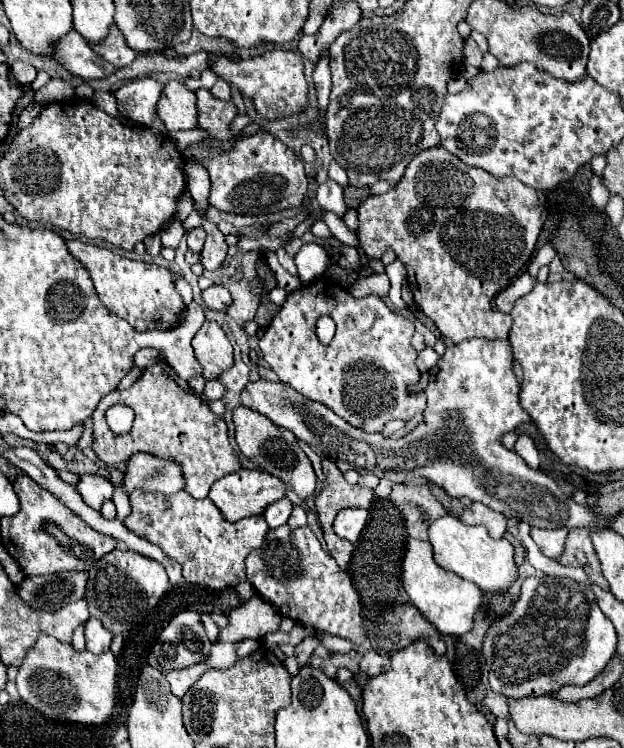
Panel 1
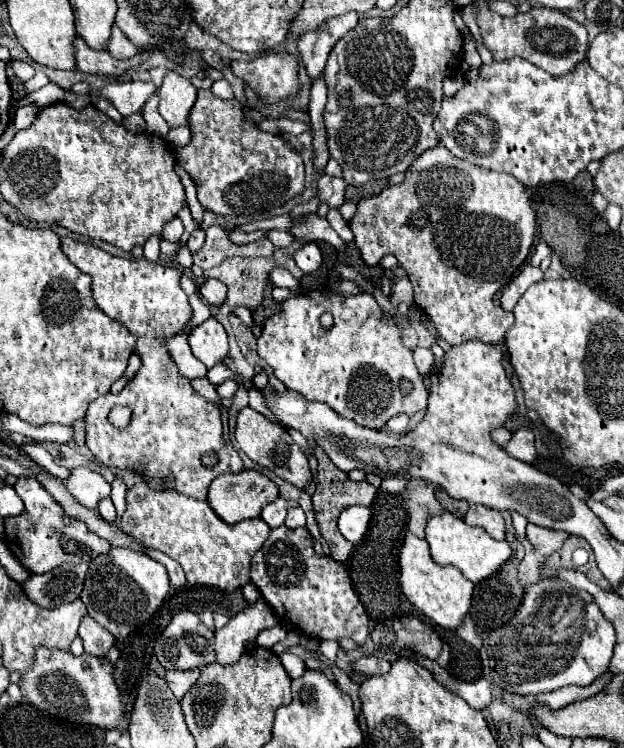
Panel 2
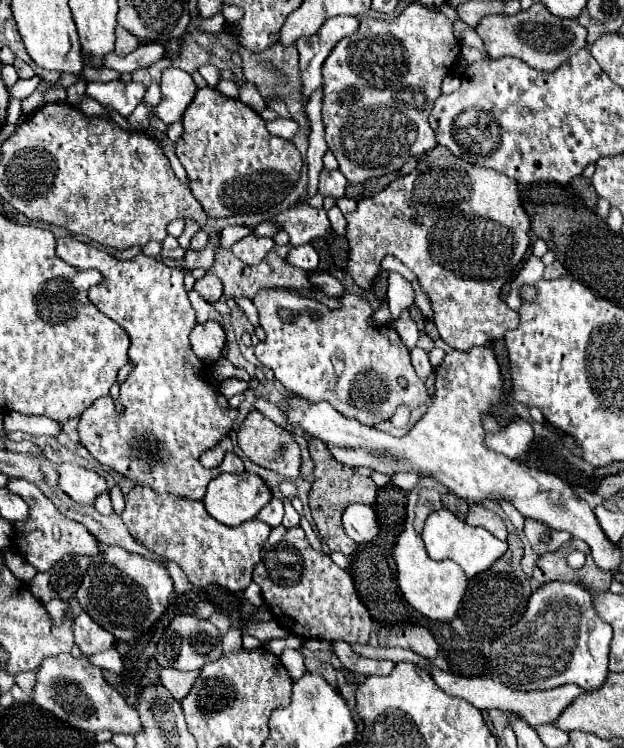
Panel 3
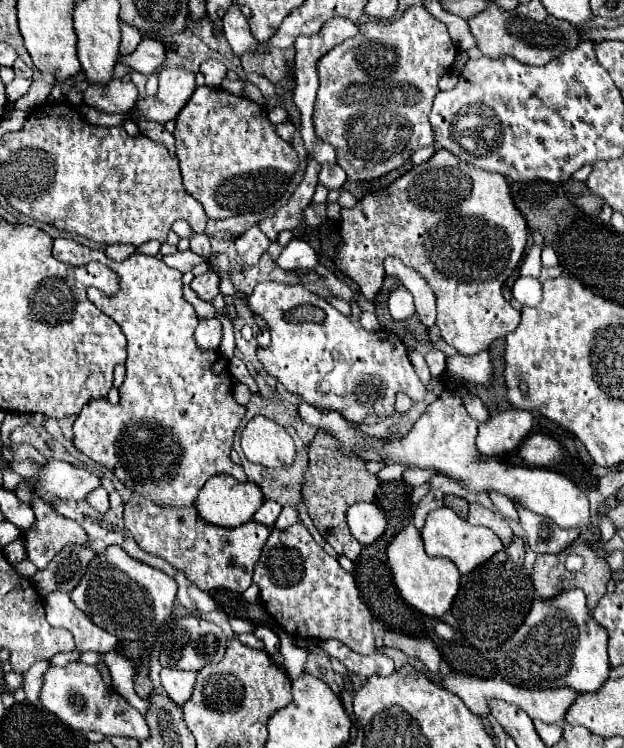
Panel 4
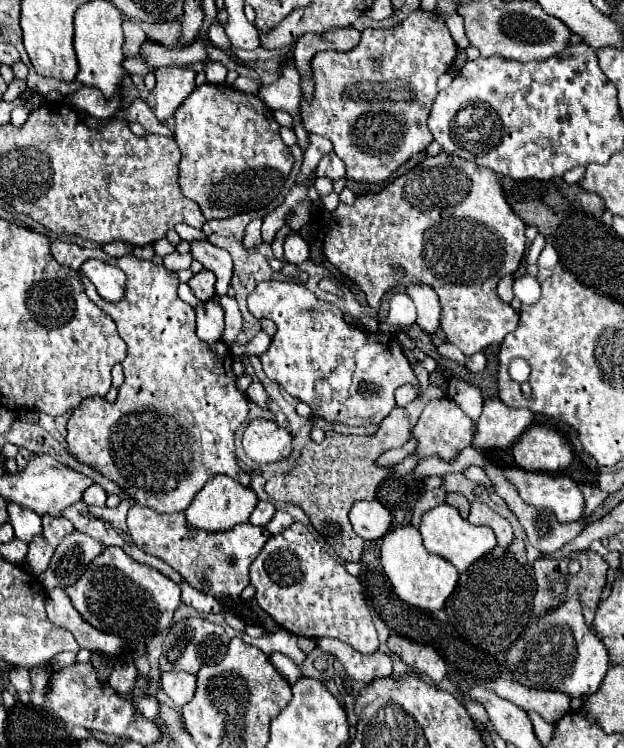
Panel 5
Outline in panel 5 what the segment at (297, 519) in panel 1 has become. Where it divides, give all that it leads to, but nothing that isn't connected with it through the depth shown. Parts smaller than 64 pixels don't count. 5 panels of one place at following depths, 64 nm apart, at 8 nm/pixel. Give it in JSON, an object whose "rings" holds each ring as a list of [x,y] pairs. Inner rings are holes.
{"rings":[[[278,510],[278,512],[274,514],[274,518],[266,524],[266,528],[268,528],[268,532],[274,536],[274,534],[280,534],[282,530],[286,530],[292,522],[294,522],[294,520],[292,520],[292,516],[290,516],[288,512]]]}

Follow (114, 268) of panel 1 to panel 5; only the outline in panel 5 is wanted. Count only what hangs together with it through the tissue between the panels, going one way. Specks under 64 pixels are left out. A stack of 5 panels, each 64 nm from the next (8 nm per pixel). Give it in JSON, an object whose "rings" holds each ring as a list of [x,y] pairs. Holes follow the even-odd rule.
{"rings":[[[54,242],[52,256],[58,264],[76,272],[80,272],[80,266],[86,260],[100,258],[122,268],[128,276],[126,294],[120,302],[106,302],[92,284],[84,284],[88,298],[116,322],[118,334],[128,346],[128,354],[120,362],[124,368],[124,382],[118,388],[116,400],[110,404],[103,397],[91,396],[72,412],[66,424],[66,444],[70,454],[78,462],[92,466],[104,478],[116,482],[134,502],[162,514],[184,512],[204,484],[218,474],[226,474],[250,488],[250,474],[238,466],[234,446],[234,432],[248,416],[248,398],[238,390],[236,374],[232,370],[234,356],[222,340],[216,344],[200,342],[196,336],[194,308],[182,302],[176,294],[178,274],[170,274],[162,264],[152,260],[138,260],[134,254],[112,258],[102,248],[82,248],[70,242]]]}

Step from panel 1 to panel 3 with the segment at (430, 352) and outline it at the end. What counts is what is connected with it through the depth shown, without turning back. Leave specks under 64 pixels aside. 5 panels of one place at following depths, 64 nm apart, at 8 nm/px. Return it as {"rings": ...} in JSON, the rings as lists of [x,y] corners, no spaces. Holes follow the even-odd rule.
{"rings":[[[412,348],[410,356],[412,356],[412,366],[416,368],[416,374],[420,376],[420,380],[426,380],[432,374],[428,352],[424,352],[422,348]]]}

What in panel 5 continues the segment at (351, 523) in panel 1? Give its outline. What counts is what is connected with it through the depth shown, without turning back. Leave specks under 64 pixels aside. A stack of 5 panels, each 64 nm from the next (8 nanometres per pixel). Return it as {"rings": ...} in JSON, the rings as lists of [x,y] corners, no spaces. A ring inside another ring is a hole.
{"rings":[[[364,500],[352,506],[350,522],[358,536],[362,536],[364,540],[376,540],[376,538],[382,538],[390,528],[392,516],[378,500],[372,500],[372,502]]]}

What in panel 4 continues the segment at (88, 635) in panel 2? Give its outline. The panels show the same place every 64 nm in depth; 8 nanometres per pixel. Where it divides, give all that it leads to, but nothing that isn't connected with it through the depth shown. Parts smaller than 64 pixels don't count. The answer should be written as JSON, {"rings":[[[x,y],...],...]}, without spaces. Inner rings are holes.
{"rings":[[[50,592],[46,602],[46,618],[56,628],[66,628],[72,632],[78,650],[94,650],[94,652],[112,652],[118,648],[118,638],[104,632],[96,624],[80,612],[68,594],[64,592]]]}

